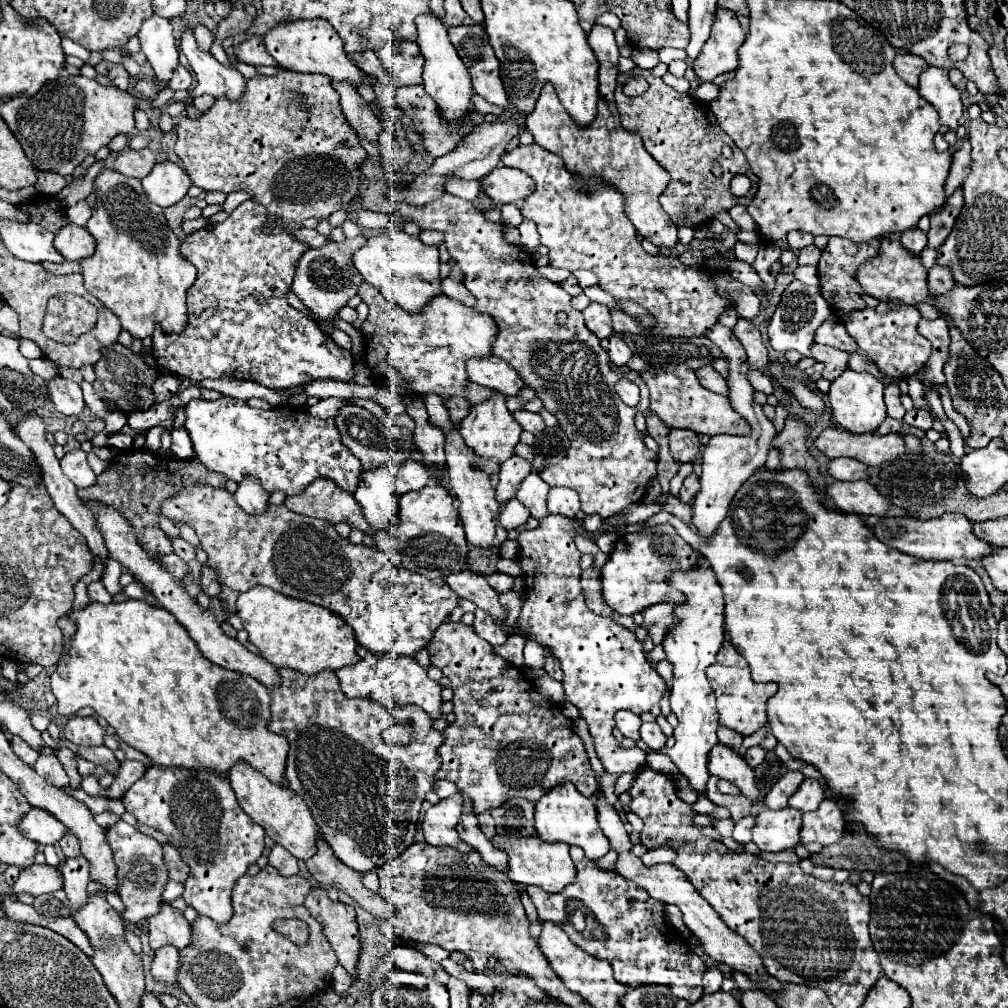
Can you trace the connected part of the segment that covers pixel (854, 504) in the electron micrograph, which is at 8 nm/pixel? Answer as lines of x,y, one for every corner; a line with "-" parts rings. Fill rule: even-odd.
854,481
854,483
832,483
826,489
828,497
834,499
834,505
844,513
858,513
858,515
878,515
878,517
907,516
896,505
890,505
888,499
868,481

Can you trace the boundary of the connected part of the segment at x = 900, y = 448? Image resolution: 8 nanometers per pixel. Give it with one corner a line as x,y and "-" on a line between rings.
832,425
818,435
816,447
830,459
854,457
866,465
882,465
904,453
904,437
898,433
856,435

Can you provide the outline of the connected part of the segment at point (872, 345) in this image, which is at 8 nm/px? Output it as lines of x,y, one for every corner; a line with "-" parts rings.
880,301
878,307
864,307
860,311
850,313
844,321
844,327
856,339
856,343
874,359
880,371
904,379
918,373
930,357
930,345
916,329
920,319
922,315
916,307

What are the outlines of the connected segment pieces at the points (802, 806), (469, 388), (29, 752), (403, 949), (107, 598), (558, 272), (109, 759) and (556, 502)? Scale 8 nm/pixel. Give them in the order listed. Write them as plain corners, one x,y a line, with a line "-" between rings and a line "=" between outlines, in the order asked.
806,779
806,781
796,789
796,793
788,799
788,805
794,807
794,809
800,809
802,813
806,813
806,811
816,809
822,799
824,799
824,793
822,793
818,781
816,781
816,779
=
468,383
466,385
466,401
470,405
476,405
476,403
482,403
490,397
490,389
488,387
482,387
482,385
476,385
476,383
=
12,737
12,751
24,761
24,763
28,763
28,765
34,765
36,763
36,759
40,757
40,753
36,751
36,749
32,749
26,741
22,741
20,737
=
398,945
390,951
390,955
396,961
398,969
406,969
406,971
418,971
424,973
428,977
436,977
436,981
440,981
442,985
448,983
448,973
440,967
440,963
434,963
430,957
426,957
424,953
406,947
406,945
=
100,579
88,585
88,597
96,599
100,603
110,603
112,601
112,595
106,591
106,587
104,587
104,583
=
544,265
544,267
538,267
538,273
548,279
548,281
554,281
554,283
562,283
570,271
568,269
558,269
558,267
552,267
552,265
=
98,745
98,747
78,747
78,755
82,757
82,759
86,759
86,761
92,761
94,765
104,765
106,769
108,769
108,773
110,775
116,775
116,771
118,771
118,761
116,761
116,757
114,757
114,753
108,749
108,747
104,747
104,745
=
554,487
548,493
548,511
574,517
580,509
580,497
574,489
566,487

